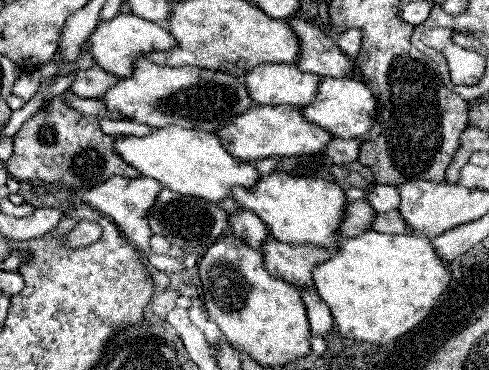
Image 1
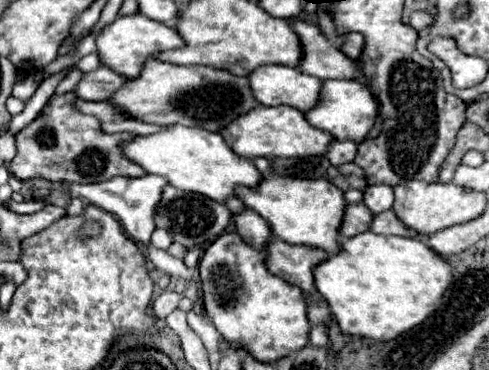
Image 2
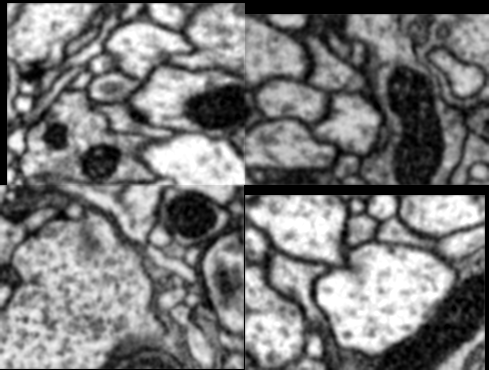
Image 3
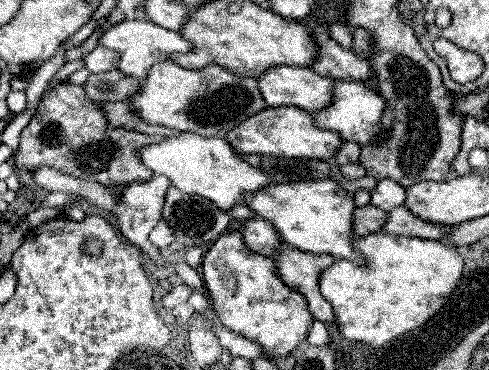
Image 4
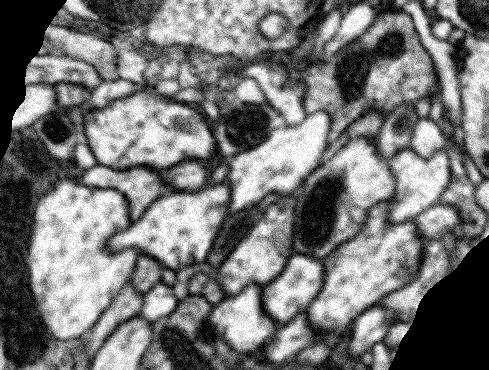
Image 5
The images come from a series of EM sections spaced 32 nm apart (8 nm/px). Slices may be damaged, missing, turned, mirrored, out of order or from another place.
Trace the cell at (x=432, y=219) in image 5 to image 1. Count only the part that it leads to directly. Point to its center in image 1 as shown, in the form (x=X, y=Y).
(x=147, y=3)

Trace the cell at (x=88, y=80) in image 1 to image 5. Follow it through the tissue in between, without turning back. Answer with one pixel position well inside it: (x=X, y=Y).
(x=399, y=126)

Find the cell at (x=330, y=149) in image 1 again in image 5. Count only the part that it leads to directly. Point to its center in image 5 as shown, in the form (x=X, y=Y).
(x=211, y=291)

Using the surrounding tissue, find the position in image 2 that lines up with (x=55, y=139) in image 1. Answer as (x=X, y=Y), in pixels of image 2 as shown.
(x=54, y=142)

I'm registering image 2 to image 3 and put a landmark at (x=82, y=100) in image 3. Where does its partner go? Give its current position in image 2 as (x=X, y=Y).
(x=74, y=100)

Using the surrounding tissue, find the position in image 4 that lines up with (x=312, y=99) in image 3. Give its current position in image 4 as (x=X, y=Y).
(x=312, y=86)

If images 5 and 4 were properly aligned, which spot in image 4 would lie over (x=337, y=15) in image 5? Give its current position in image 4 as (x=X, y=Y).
(x=52, y=197)

